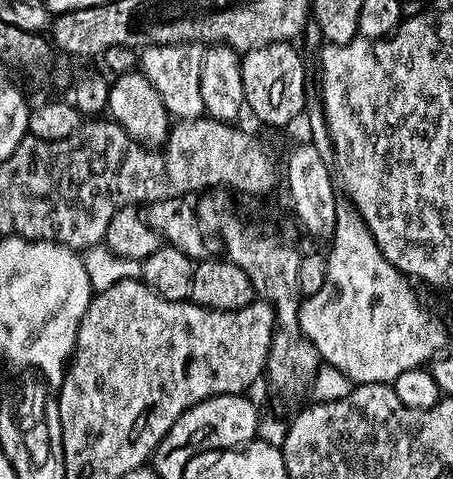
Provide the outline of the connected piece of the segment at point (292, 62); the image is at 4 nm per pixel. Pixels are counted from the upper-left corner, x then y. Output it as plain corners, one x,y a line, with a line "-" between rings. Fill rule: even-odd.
272,42
266,46
260,46
254,50
244,51
241,59
241,71
243,72
243,92
245,93
245,105
248,113
253,113
261,122
269,126
285,126
288,122
299,119
305,112
305,62
301,54
296,50
293,42

